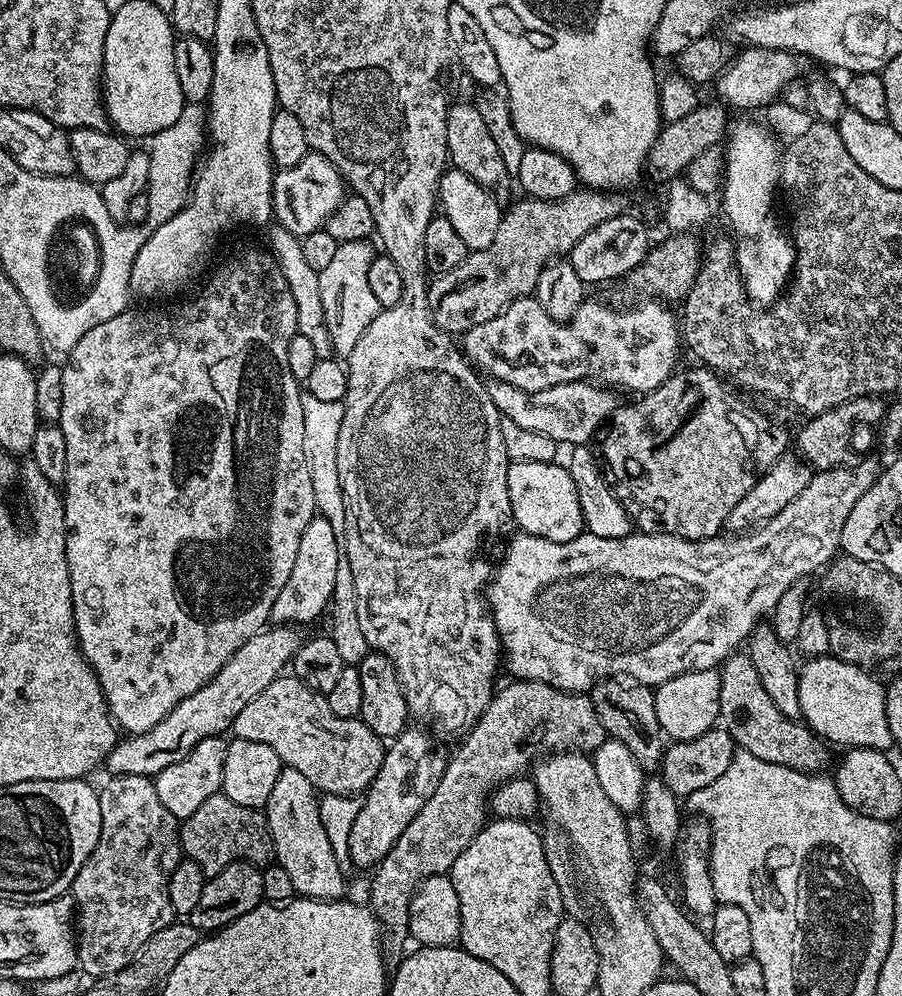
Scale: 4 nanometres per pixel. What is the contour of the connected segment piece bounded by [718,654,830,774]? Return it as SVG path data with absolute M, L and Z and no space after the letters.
M733 654L719 665L721 700L719 723L734 738L737 749L762 758L762 762L774 762L778 766L790 766L809 774L820 774L828 764L829 745L817 736L807 724L782 714L778 706L766 694L758 679L750 658L746 654Z

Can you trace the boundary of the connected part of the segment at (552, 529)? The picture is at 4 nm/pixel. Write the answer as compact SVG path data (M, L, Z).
M512 462L508 466L508 489L510 490L510 506L512 520L521 532L529 532L535 536L546 538L550 542L570 542L585 531L582 506L578 502L578 490L574 486L574 478L563 463L553 462Z

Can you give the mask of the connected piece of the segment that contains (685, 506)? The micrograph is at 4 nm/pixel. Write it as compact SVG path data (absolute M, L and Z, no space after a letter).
M707 366L695 367L688 368L685 372L683 370L673 372L671 378L662 382L662 386L633 399L636 400L633 404L621 403L610 417L610 427L603 433L603 436L605 435L604 456L602 452L603 467L610 477L610 483L617 498L622 502L626 514L631 518L633 525L644 534L680 536L683 540L708 540L711 536L721 535L730 518L730 510L734 510L734 506L738 506L740 499L749 492L750 486L754 486L757 478L766 474L766 470L770 470L770 466L774 466L774 462L778 462L790 448L790 432L788 436L787 430L782 425L772 424L771 418L764 412L752 412L751 406L739 396L741 393L739 391L736 391L737 393L731 392L727 388L729 385L711 368Z

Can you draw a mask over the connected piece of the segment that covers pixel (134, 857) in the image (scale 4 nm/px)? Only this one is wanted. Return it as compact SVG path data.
M134 774L112 776L104 785L99 785L98 791L102 830L90 858L86 858L82 870L78 870L70 889L74 901L74 924L78 929L76 959L79 971L88 978L109 976L122 970L153 934L173 923L168 883L170 874L174 874L174 866L182 858L178 821L166 806L162 806L156 785L149 777Z

